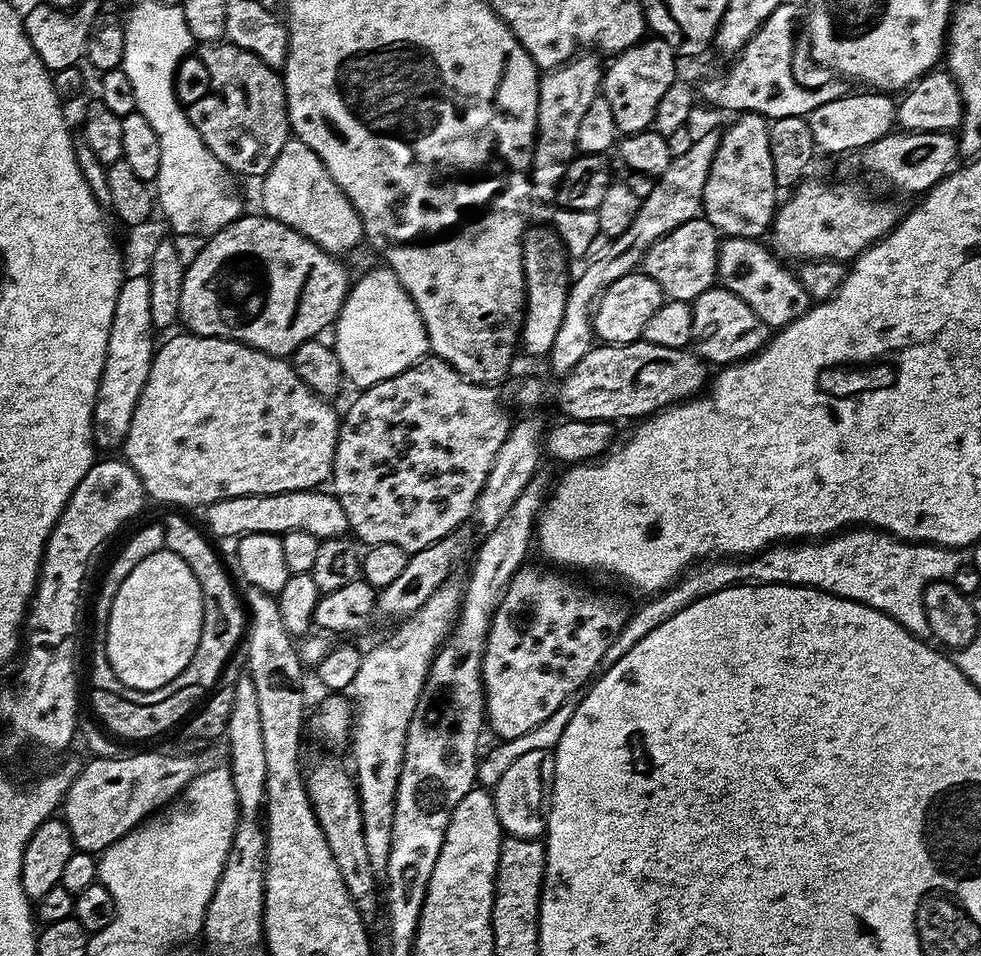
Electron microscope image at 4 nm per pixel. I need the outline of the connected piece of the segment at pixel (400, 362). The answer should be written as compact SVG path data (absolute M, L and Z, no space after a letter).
M387 267L368 272L348 289L348 296L334 325L336 357L344 371L344 379L356 390L363 390L402 374L410 366L429 355L426 326L408 296L408 291Z

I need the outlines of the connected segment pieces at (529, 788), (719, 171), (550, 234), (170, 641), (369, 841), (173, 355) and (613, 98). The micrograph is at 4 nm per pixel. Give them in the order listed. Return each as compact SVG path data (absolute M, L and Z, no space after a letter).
M529 750L510 762L506 774L498 778L495 788L491 789L494 810L498 814L498 822L508 836L517 836L523 840L541 839L548 831L548 815L552 805L552 791L554 790L554 774L556 773L556 758L552 752L546 750Z
M744 114L720 137L710 174L706 178L703 215L724 236L760 238L771 229L778 207L778 189L774 182L774 166L770 162L769 121L763 116Z
M555 227L532 228L524 233L524 326L522 329L522 348L532 356L547 357L554 334L562 326L562 314L566 310L566 298L570 287L568 276L569 254L564 248L562 238Z
M165 550L142 558L142 562L138 562L134 570L120 581L110 606L106 623L108 633L104 636L102 649L108 655L114 674L126 687L138 691L154 691L170 682L185 670L198 646L203 613L198 578L194 578L190 566L186 566L178 554Z
M433 587L432 593L425 596L424 605L403 621L402 628L389 640L382 641L377 648L363 653L358 674L354 674L350 689L350 700L354 705L350 733L351 767L354 769L356 792L360 795L366 854L370 854L370 866L378 874L388 871L394 806L398 778L402 774L406 730L418 706L418 698L424 689L432 659L439 652L460 610L461 589L448 587Z
M172 336L164 345L155 349L150 374L146 378L146 386L142 386L142 394L138 398L138 406L134 406L134 418L130 418L130 430L124 435L122 451L127 467L138 473L144 481L144 490L149 497L161 500L164 504L181 504L184 508L196 508L218 502L220 499L238 498L246 494L286 494L287 492L306 492L316 490L320 484L332 474L336 435L340 429L338 412L331 408L329 401L316 395L298 378L291 363L287 359L271 356L256 348L247 348L237 340L223 340L209 336Z
M645 38L619 56L611 57L609 64L612 65L609 68L607 65L602 72L602 95L606 102L610 102L617 133L646 132L652 128L652 119L662 94L666 94L666 90L670 90L678 78L676 60L677 53L665 40L659 38Z

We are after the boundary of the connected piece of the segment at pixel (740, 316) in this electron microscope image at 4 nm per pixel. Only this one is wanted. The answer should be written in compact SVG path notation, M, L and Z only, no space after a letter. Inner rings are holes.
M714 286L696 300L691 301L694 314L694 334L691 347L701 360L712 366L739 364L749 356L755 356L770 339L770 329L742 298L722 286ZM716 364L716 365L715 365Z

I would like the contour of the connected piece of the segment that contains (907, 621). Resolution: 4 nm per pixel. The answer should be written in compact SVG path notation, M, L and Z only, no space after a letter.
M860 526L855 530L833 534L819 542L781 542L765 548L763 552L751 558L712 558L707 562L700 562L689 567L676 583L662 592L655 593L651 598L645 599L648 601L637 612L635 609L629 615L618 638L614 638L614 642L610 642L609 648L606 649L606 654L602 654L599 671L610 670L610 666L614 666L614 662L619 662L637 642L642 642L642 638L646 638L646 634L650 634L654 626L662 626L662 622L666 622L666 618L674 618L678 610L718 590L733 588L736 584L797 584L803 588L821 588L823 592L877 608L882 614L894 618L894 622L898 622L910 635L924 638L930 633L930 622L926 622L926 606L924 605L926 586L939 580L952 580L956 571L960 569L962 563L960 556L961 553L955 548L943 548L940 544L913 544L907 540L898 540L889 533Z

